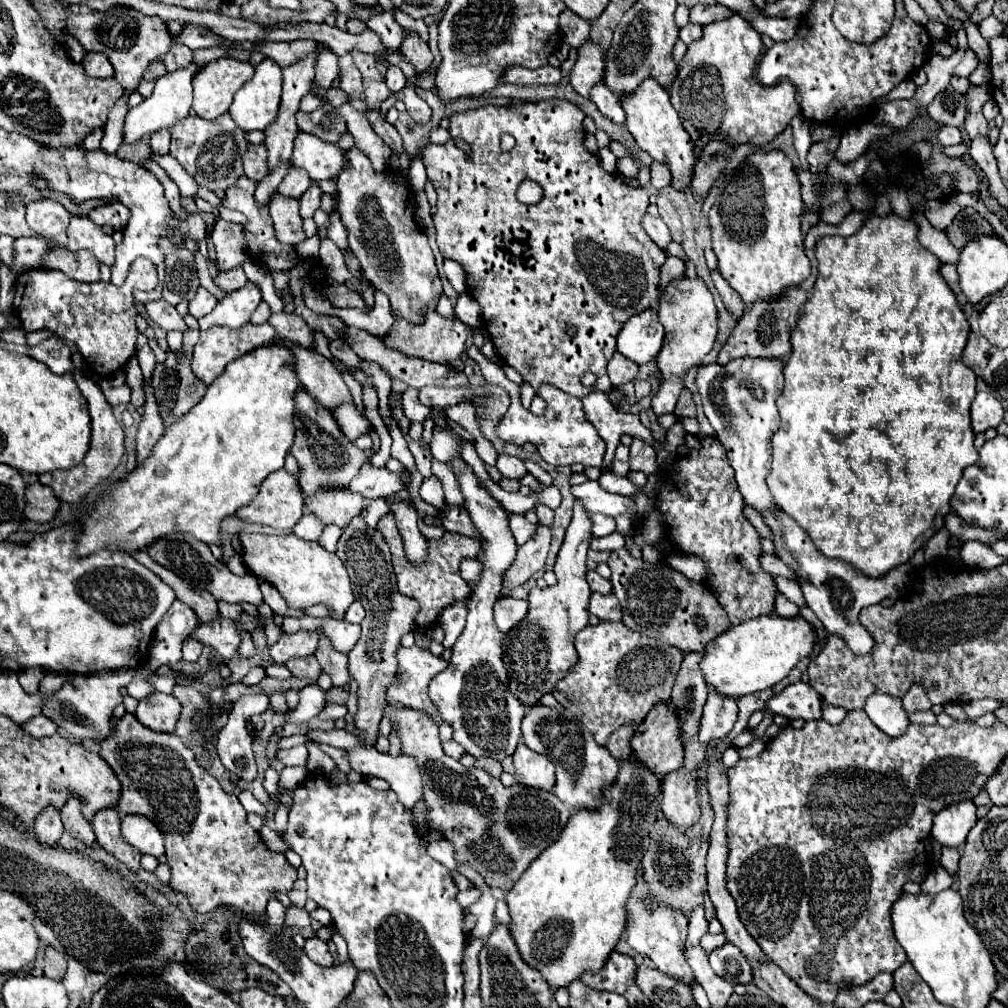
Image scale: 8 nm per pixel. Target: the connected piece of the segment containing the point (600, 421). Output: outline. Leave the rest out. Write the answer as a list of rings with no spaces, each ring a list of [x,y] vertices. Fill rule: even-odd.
[[[595,392],[587,398],[583,398],[583,408],[585,408],[585,416],[589,418],[589,422],[597,428],[599,436],[605,440],[606,453],[603,463],[600,467],[586,467],[584,473],[590,480],[598,480],[601,474],[608,470],[614,457],[619,438],[623,434],[629,434],[633,438],[641,438],[647,444],[653,444],[653,434],[649,428],[645,428],[639,422],[639,416],[635,414],[625,414],[625,412],[617,412],[607,394],[603,392]]]

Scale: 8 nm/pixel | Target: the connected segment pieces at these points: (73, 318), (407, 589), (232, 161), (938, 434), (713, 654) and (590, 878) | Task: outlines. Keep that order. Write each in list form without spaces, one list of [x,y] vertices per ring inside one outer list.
[[[136,259],[121,288],[115,288],[111,282],[79,284],[57,270],[39,268],[17,276],[13,308],[25,332],[35,332],[41,328],[53,330],[59,338],[77,346],[91,370],[95,370],[99,376],[111,376],[135,354],[137,308],[133,290],[151,291],[157,283],[156,267],[149,260]]]
[[[385,514],[379,524],[377,530],[383,534],[385,542],[389,544],[391,556],[393,556],[393,570],[397,574],[397,582],[399,582],[399,592],[405,596],[411,596],[415,600],[419,600],[421,610],[415,618],[415,624],[421,628],[429,628],[433,626],[433,622],[437,620],[439,612],[445,606],[451,606],[457,600],[463,600],[465,596],[469,596],[469,586],[465,584],[465,580],[459,576],[459,562],[463,558],[473,558],[479,552],[479,540],[461,536],[461,534],[453,534],[453,532],[445,532],[445,536],[441,540],[429,540],[429,560],[423,566],[413,566],[405,560],[403,554],[403,544],[401,544],[401,536],[397,532],[395,526],[395,518],[393,514]]]
[[[223,114],[213,122],[199,116],[189,116],[171,128],[169,154],[189,172],[189,176],[195,178],[199,186],[215,192],[227,190],[227,186],[233,186],[239,180],[239,176],[243,174],[243,156],[247,152],[247,146],[247,132],[239,130],[229,114]]]
[[[895,212],[885,216],[871,214],[861,230],[849,238],[823,236],[815,244],[815,256],[819,262],[817,282],[813,294],[807,298],[797,316],[797,326],[791,334],[791,356],[783,368],[785,386],[777,398],[777,408],[781,414],[781,428],[773,436],[773,466],[767,476],[767,486],[775,498],[775,504],[787,512],[815,542],[815,546],[827,558],[841,558],[853,564],[867,576],[883,576],[891,568],[907,562],[917,548],[921,548],[933,532],[943,528],[943,516],[951,512],[949,498],[961,478],[963,468],[979,460],[977,448],[973,444],[975,432],[969,424],[969,406],[975,398],[975,372],[961,362],[961,352],[969,338],[969,322],[955,294],[939,274],[939,258],[917,242],[919,226],[913,216],[901,218]]]
[[[767,614],[739,626],[731,626],[719,638],[711,640],[703,652],[701,670],[705,674],[705,682],[717,692],[739,698],[781,682],[803,658],[813,656],[815,642],[817,632],[803,616],[783,618]]]
[[[629,756],[621,762],[615,782],[603,788],[603,802],[593,810],[577,808],[577,814],[571,816],[567,826],[563,826],[559,838],[543,850],[535,862],[531,862],[531,866],[523,872],[523,878],[519,878],[507,894],[511,934],[517,942],[519,954],[529,966],[543,974],[553,990],[569,986],[569,982],[579,978],[585,970],[597,972],[621,938],[627,924],[625,904],[637,884],[637,872],[641,868],[647,842],[651,842],[649,834],[659,816],[659,794],[661,780],[657,774],[651,774],[643,762]]]

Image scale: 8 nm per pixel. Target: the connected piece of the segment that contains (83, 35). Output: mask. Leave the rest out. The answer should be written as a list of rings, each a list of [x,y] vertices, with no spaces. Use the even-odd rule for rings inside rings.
[[[113,6],[107,12],[83,12],[69,16],[67,28],[71,36],[75,36],[85,46],[85,50],[97,50],[109,58],[115,68],[115,80],[123,86],[125,92],[135,92],[147,66],[155,60],[163,60],[173,44],[161,18],[145,16],[125,6]]]

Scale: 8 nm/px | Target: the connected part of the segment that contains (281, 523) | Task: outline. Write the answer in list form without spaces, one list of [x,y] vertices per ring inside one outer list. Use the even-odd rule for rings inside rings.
[[[281,468],[265,478],[259,494],[251,500],[251,504],[237,510],[237,516],[249,522],[291,530],[301,518],[301,510],[303,492],[299,490],[297,478]]]

